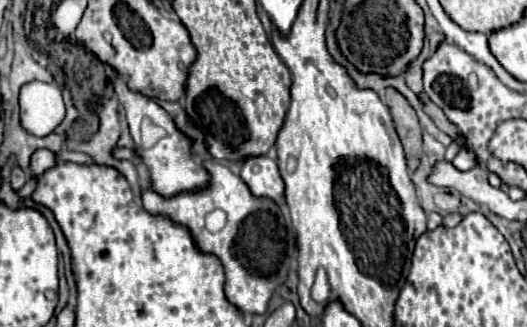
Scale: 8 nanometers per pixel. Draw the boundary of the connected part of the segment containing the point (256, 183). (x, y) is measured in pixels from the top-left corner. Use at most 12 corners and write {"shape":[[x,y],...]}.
{"shape":[[255,157],[243,163],[241,179],[255,197],[283,203],[277,161]]}

